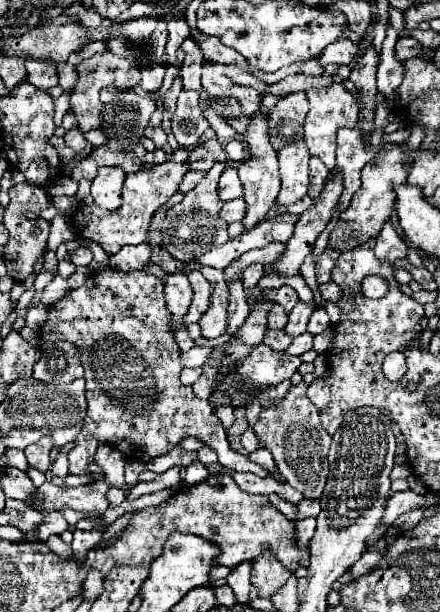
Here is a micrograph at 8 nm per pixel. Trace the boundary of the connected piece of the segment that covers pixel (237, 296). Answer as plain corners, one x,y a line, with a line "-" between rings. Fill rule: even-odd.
242,276
236,282
230,282
230,308
228,308
228,334
234,334
238,326
244,324
246,316
250,314
250,306
246,302
246,290
242,284

